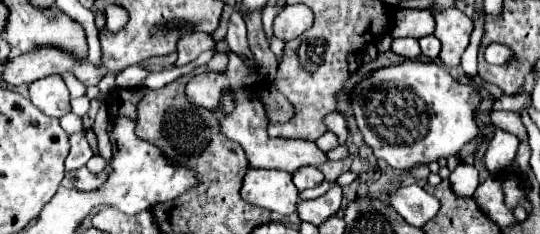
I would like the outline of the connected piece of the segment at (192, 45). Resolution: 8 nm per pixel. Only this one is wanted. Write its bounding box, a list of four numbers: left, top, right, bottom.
[176,32,216,66]

